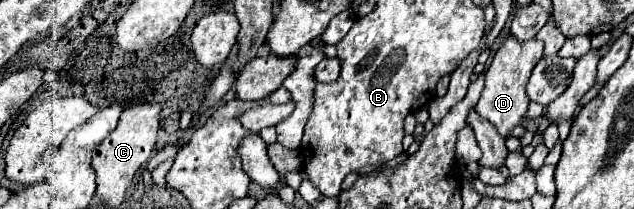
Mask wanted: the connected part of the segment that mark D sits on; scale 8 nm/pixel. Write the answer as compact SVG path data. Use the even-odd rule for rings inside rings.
M509 37L499 51L495 53L487 73L485 73L485 89L481 93L479 103L475 105L475 111L479 113L481 119L487 119L497 131L499 135L503 135L503 139L511 137L511 131L523 121L527 107L531 103L531 99L527 99L527 79L535 67L535 63L539 63L543 55L543 43L537 39L531 39L527 43L519 43L515 37Z

